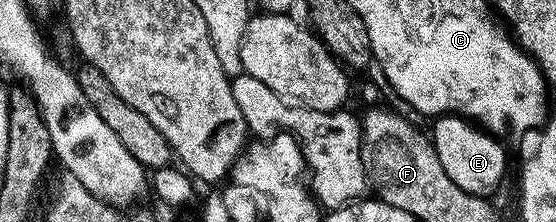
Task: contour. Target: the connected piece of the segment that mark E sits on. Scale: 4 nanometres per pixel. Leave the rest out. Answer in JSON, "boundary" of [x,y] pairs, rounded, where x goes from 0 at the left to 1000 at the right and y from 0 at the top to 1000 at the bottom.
{"boundary":[[[804,514],[779,545],[777,644],[799,748],[799,784],[842,874],[876,892],[903,829],[910,793],[910,685],[903,671],[905,635],[897,617],[854,568],[835,523]]]}

